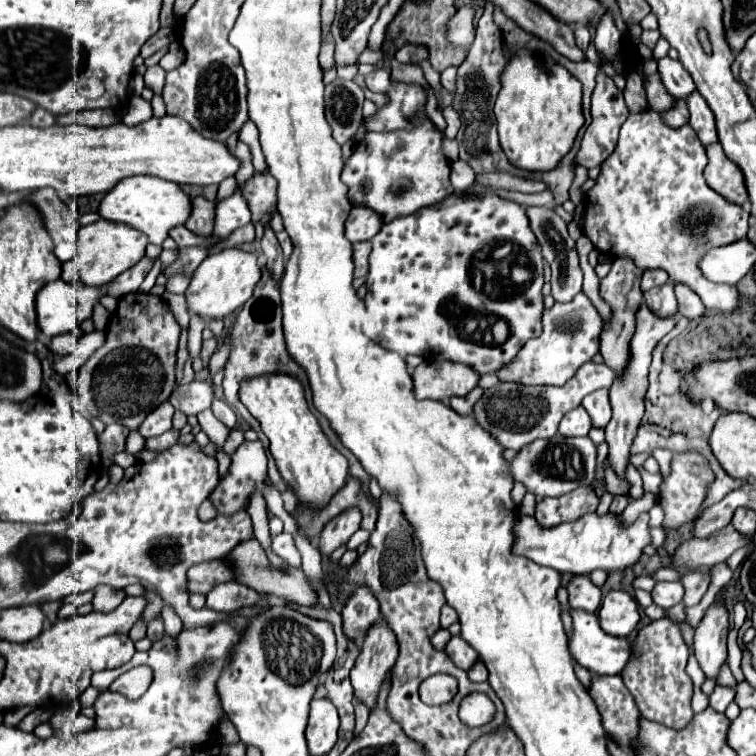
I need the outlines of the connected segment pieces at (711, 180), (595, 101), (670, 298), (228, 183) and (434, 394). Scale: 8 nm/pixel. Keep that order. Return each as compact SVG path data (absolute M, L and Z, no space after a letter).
M719 144L707 146L707 158L709 164L705 166L705 180L709 188L713 188L717 194L721 194L727 202L743 206L743 202L749 198L745 190L745 176L739 170L739 166L725 156Z
M603 72L597 74L597 84L595 90L591 94L591 124L583 136L581 148L575 156L575 162L585 166L585 168L595 168L599 166L617 146L617 138L619 138L619 128L623 126L623 122L627 120L629 110L623 102L623 92L613 84L613 80L609 76L605 76Z
M667 282L663 286L655 286L645 292L645 304L657 316L671 316L677 314L677 300L673 294L673 284Z
M235 175L228 177L219 184L216 201L231 196L236 191L237 181Z
M423 362L411 374L415 398L447 400L449 396L465 396L479 382L469 366L455 366L451 362Z

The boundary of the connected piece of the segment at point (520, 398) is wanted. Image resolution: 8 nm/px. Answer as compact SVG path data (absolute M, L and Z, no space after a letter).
M587 362L563 386L527 386L519 382L499 382L497 386L487 388L483 392L483 396L473 408L473 416L479 426L485 428L503 448L521 450L527 442L533 442L535 438L555 436L559 420L569 410L579 406L587 394L599 388L609 388L613 378L615 374L611 374L607 366Z

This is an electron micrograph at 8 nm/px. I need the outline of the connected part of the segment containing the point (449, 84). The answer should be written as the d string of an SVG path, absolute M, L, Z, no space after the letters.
M449 66L440 74L441 85L449 92L456 90L457 84L457 66Z

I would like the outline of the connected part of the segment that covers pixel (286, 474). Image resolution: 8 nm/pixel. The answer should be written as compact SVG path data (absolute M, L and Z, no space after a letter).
M291 374L253 376L241 382L239 398L269 438L269 450L287 486L303 504L311 508L323 506L323 502L327 502L327 498L345 484L349 470L347 458L333 448L321 430L317 416L309 410L303 384Z

